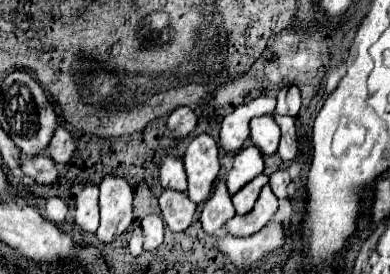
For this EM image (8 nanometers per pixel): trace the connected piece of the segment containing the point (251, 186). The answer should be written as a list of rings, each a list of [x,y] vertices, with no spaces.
[[[259,174],[257,178],[253,178],[253,182],[245,184],[235,196],[233,196],[233,204],[235,204],[235,210],[237,214],[247,214],[253,206],[255,206],[255,200],[261,192],[261,186],[267,184],[267,176],[265,174]]]

